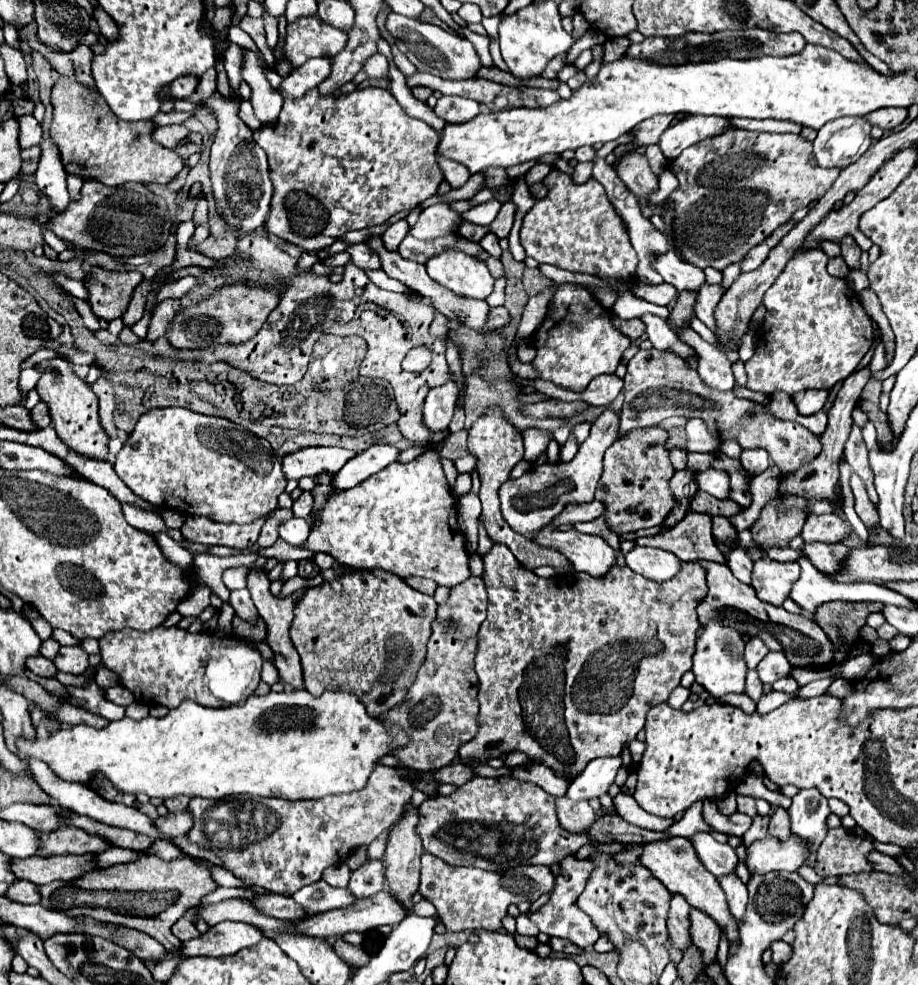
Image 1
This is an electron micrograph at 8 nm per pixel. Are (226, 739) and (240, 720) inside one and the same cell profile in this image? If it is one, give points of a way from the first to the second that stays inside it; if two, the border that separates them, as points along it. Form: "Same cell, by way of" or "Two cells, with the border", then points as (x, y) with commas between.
Same cell, by way of (237, 728)

